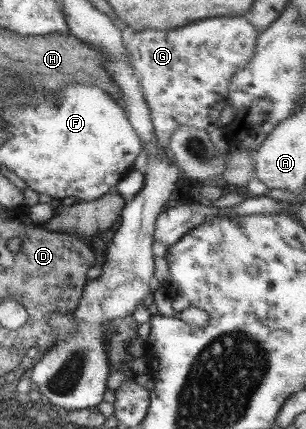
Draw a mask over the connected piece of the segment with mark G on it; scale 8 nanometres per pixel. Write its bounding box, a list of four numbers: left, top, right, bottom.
[126,16,257,156]

